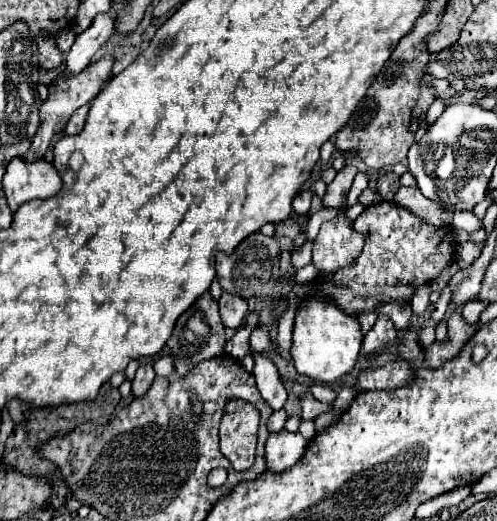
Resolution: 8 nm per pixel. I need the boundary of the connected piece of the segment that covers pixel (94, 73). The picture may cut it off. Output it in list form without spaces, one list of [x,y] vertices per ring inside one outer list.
[[[104,56],[102,60],[98,60],[96,64],[90,64],[86,70],[82,70],[82,74],[76,74],[74,78],[66,78],[62,82],[58,82],[58,86],[50,86],[50,96],[48,100],[40,106],[40,128],[36,132],[36,136],[32,138],[30,150],[24,154],[26,162],[34,162],[38,158],[44,158],[50,142],[54,140],[54,136],[60,136],[60,132],[64,130],[66,122],[70,120],[70,116],[74,114],[74,110],[78,110],[80,106],[88,104],[90,100],[94,100],[98,96],[98,92],[102,90],[102,86],[108,82],[110,76],[110,68],[112,68],[114,60],[112,56]]]

